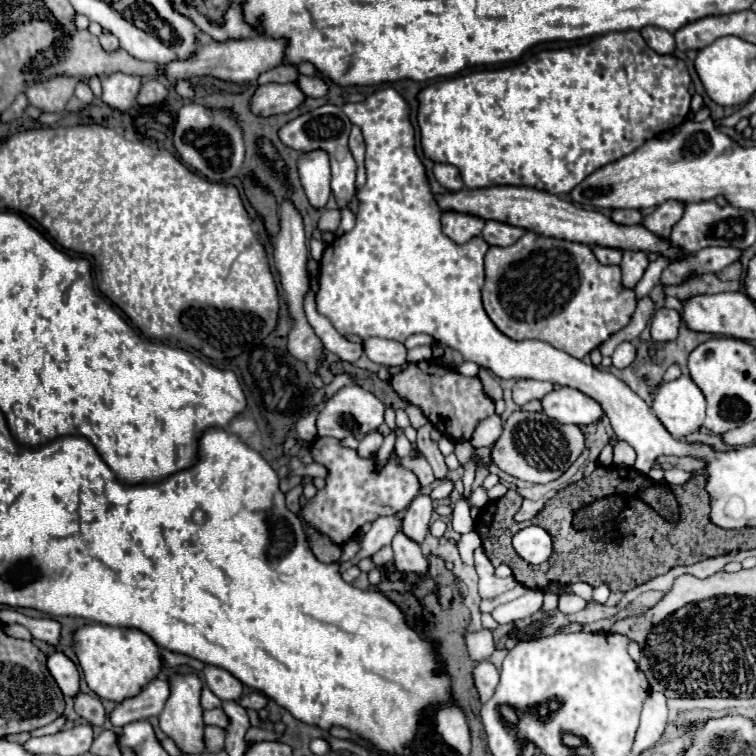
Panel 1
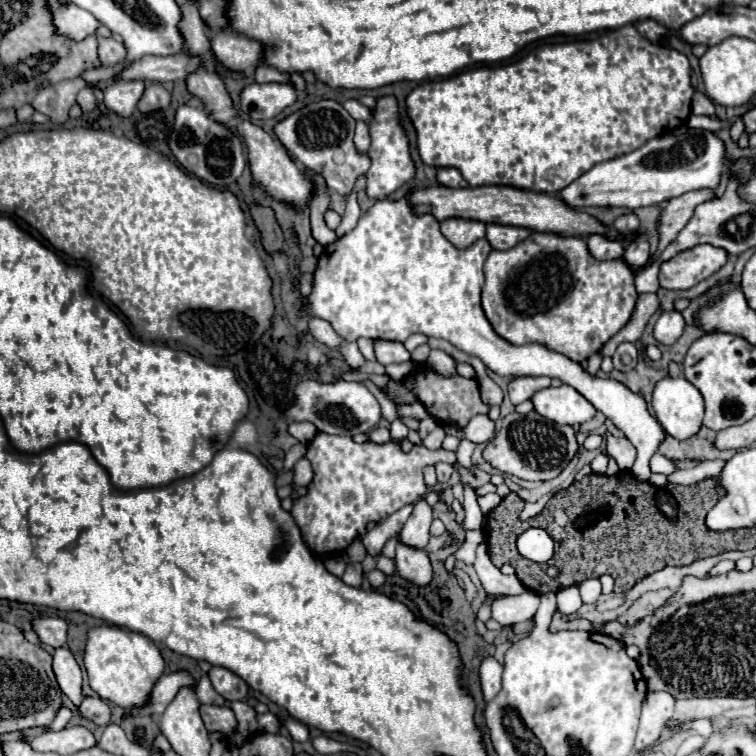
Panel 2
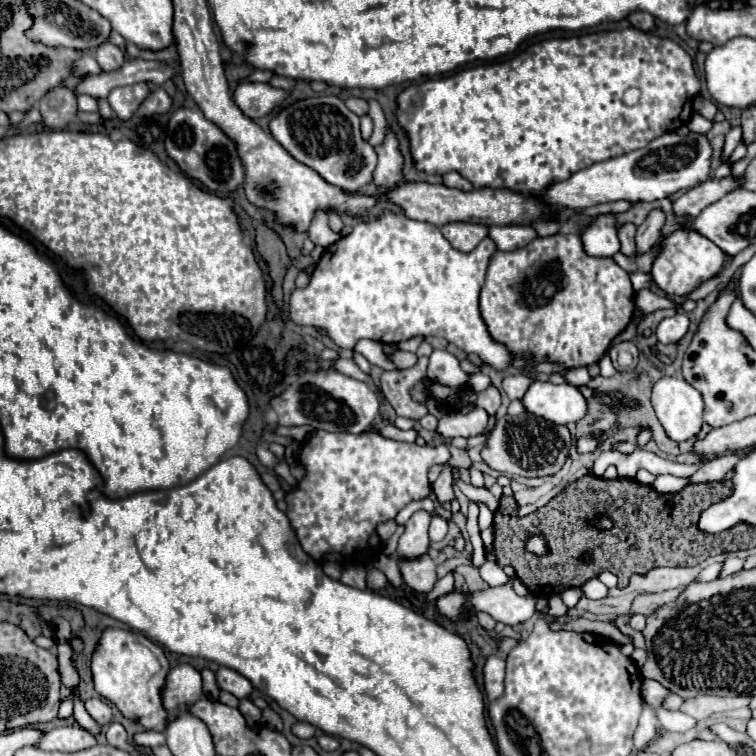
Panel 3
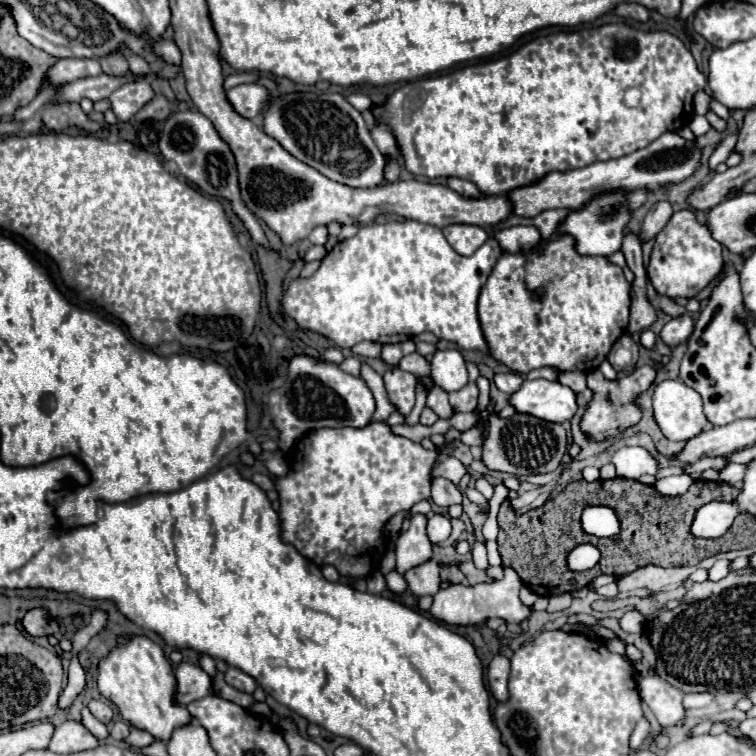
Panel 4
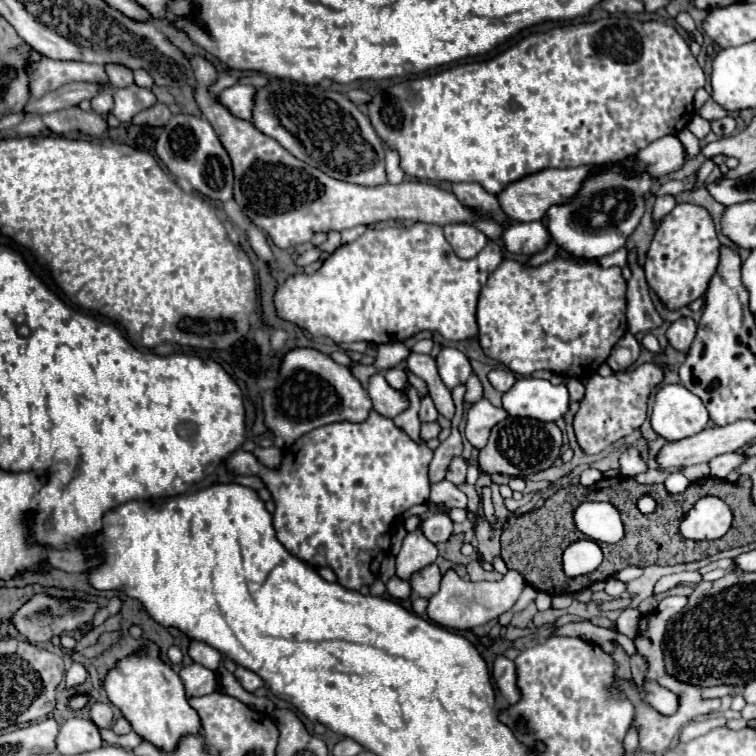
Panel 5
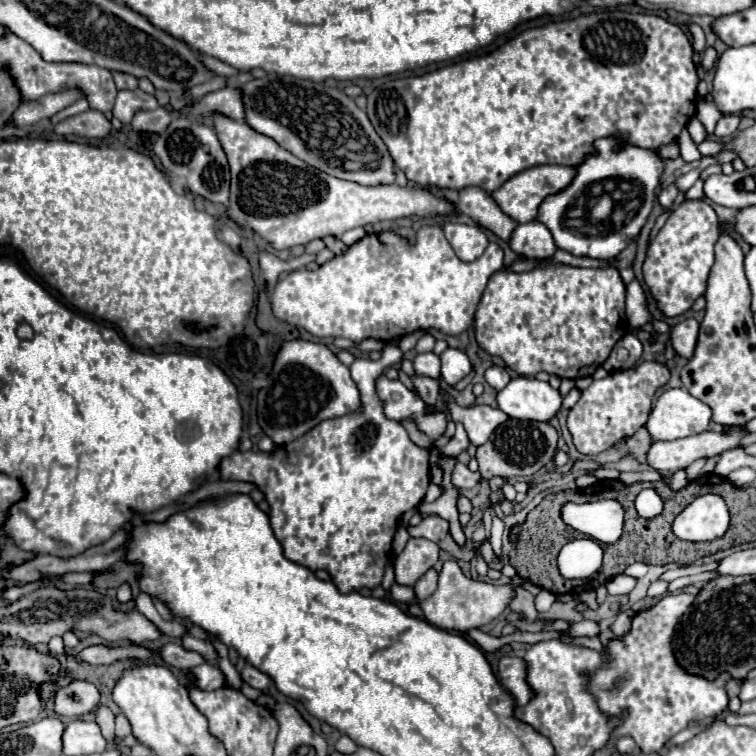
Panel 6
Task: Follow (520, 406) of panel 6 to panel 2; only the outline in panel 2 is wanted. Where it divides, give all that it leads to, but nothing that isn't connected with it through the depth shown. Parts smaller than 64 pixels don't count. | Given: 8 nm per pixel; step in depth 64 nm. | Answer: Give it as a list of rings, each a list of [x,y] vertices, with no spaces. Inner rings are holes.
[[[562,384],[558,388],[550,386],[544,390],[538,390],[530,398],[530,402],[534,404],[534,410],[540,416],[544,416],[556,424],[578,426],[578,424],[590,420],[596,412],[596,408],[568,384]]]

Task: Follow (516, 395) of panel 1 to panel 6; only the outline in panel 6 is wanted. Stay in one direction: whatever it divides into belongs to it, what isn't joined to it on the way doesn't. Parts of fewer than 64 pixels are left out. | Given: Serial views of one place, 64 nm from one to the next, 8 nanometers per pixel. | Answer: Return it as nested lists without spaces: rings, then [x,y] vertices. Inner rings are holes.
[[[500,366],[488,368],[484,376],[486,376],[486,382],[488,382],[492,388],[496,388],[496,390],[504,388],[504,386],[508,384],[508,380],[510,380],[510,374],[506,372],[506,368],[500,368]]]

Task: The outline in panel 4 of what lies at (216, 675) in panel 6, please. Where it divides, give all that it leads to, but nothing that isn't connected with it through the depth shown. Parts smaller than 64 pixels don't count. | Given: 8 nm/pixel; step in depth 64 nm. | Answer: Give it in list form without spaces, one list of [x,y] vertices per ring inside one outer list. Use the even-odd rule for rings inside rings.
[[[182,662],[176,668],[176,680],[178,680],[178,702],[184,706],[212,694],[212,678],[200,666]]]

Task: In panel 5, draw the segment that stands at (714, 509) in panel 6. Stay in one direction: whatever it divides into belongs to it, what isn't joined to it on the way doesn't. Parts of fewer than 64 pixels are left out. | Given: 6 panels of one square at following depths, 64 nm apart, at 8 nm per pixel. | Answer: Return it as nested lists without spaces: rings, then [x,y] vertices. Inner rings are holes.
[[[700,498],[680,522],[680,536],[688,540],[722,538],[732,525],[732,513],[720,498]]]

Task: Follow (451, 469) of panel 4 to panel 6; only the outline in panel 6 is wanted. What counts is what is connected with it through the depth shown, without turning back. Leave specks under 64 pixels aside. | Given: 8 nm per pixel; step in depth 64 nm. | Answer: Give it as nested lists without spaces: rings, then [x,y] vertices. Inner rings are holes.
[[[456,464],[454,472],[452,472],[452,482],[458,486],[458,488],[474,488],[482,482],[482,474],[480,472],[472,472],[466,464]]]

